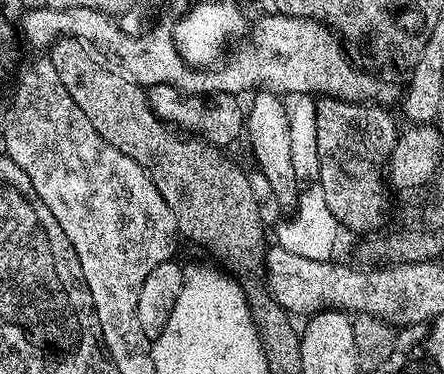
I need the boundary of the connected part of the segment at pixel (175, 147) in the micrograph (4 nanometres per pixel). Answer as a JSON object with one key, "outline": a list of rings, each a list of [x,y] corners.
{"outline":[[[60,38],[50,51],[50,65],[57,72],[61,84],[65,84],[65,92],[73,96],[73,104],[85,112],[85,120],[97,128],[99,135],[117,152],[125,152],[129,160],[133,160],[151,175],[157,192],[169,204],[169,212],[173,212],[180,235],[199,246],[204,246],[211,254],[216,254],[221,261],[237,270],[249,270],[257,262],[265,258],[263,246],[263,218],[259,215],[259,202],[255,199],[255,190],[247,179],[247,174],[235,162],[226,158],[220,147],[190,133],[180,133],[176,127],[161,121],[149,108],[149,100],[144,87],[135,82],[126,82],[121,76],[107,69],[102,62],[96,60],[82,44],[73,38]]]}

